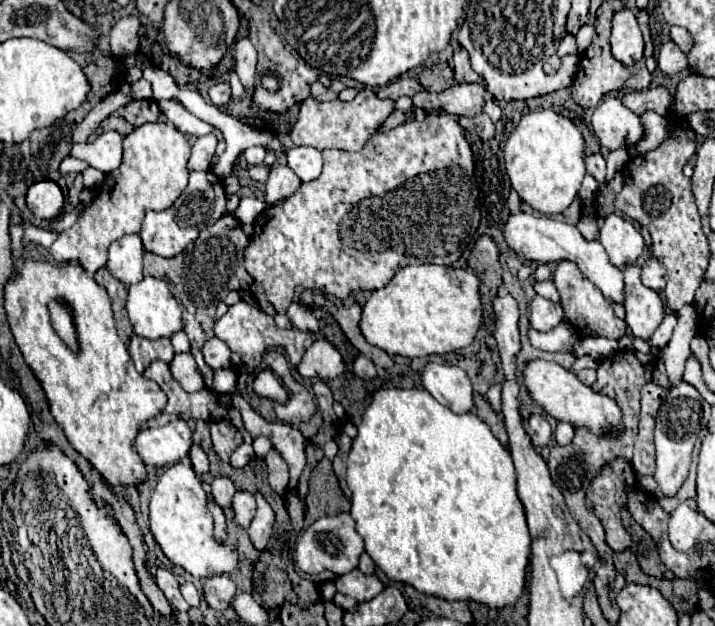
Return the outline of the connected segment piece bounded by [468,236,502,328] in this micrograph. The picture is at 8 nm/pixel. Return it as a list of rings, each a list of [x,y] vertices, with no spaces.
[[[480,236],[468,266],[474,270],[474,274],[480,278],[480,296],[482,296],[482,308],[484,308],[484,326],[494,328],[494,312],[492,312],[492,302],[496,298],[496,292],[502,284],[502,266],[498,262],[498,246],[494,244],[492,238]]]

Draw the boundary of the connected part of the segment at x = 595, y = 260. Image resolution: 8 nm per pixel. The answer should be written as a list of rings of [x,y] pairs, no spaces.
[[[520,212],[520,214],[512,214],[508,218],[506,228],[504,228],[504,236],[506,236],[506,242],[510,244],[510,248],[526,260],[536,260],[536,262],[544,262],[544,264],[558,262],[558,260],[576,262],[578,268],[584,272],[584,276],[602,290],[604,298],[622,304],[622,300],[624,300],[622,272],[608,262],[608,256],[604,254],[604,248],[600,246],[600,242],[596,242],[596,240],[586,242],[576,226],[566,224],[566,222],[558,222],[554,218],[546,218],[546,216],[536,218],[536,216]]]

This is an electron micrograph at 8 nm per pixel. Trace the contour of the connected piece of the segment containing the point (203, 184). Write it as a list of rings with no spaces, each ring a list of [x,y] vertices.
[[[204,170],[204,172],[192,172],[190,174],[190,182],[188,188],[180,194],[180,198],[168,208],[168,210],[148,210],[142,222],[142,230],[140,230],[140,238],[144,242],[144,248],[152,254],[170,258],[180,254],[190,242],[194,242],[198,238],[198,232],[204,224],[216,222],[218,218],[222,218],[226,214],[226,204],[218,202],[216,196],[216,188],[214,188],[214,180],[220,180],[212,170]]]

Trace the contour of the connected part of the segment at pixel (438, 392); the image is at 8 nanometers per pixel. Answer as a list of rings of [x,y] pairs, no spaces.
[[[428,362],[420,372],[422,386],[452,412],[460,414],[464,410],[472,410],[472,384],[466,372],[458,366]]]

